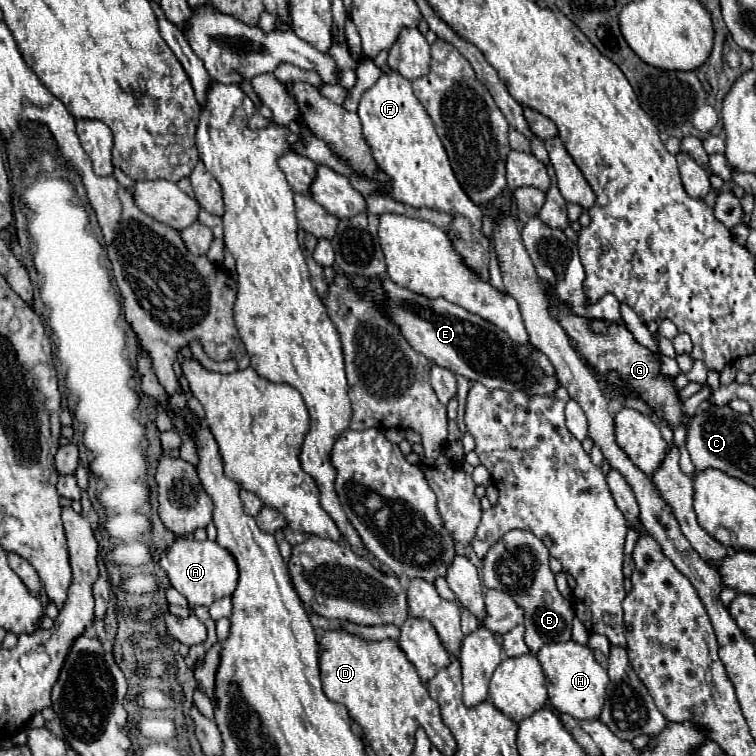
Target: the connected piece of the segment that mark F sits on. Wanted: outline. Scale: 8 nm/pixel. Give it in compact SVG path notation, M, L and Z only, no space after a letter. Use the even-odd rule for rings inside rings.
M397 71L383 73L373 87L369 87L359 101L359 117L363 123L363 135L367 143L371 145L373 157L379 163L381 171L385 171L391 177L391 183L387 187L379 187L379 183L365 181L363 177L357 177L347 169L347 163L343 163L321 139L315 135L307 135L305 143L297 141L295 151L313 159L319 165L327 165L335 169L337 173L343 173L351 179L353 187L363 193L365 197L373 191L381 191L395 201L413 205L413 207L431 207L439 211L449 211L453 215L451 229L447 231L449 239L453 241L459 255L463 255L465 263L475 269L481 279L489 279L489 241L481 233L481 207L475 207L467 195L463 195L463 189L459 187L459 181L453 175L453 169L449 165L449 157L445 153L445 147L435 133L435 123L419 103L419 99L413 95L411 81L399 75Z

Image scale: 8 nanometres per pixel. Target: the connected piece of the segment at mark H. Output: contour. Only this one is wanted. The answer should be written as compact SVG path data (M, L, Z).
M565 641L565 643L547 643L543 645L539 651L537 651L537 659L543 667L543 673L547 677L547 691L549 691L549 701L551 705L555 707L557 713L567 713L575 719L597 719L601 709L605 704L606 688L609 683L609 677L607 677L607 669L603 669L595 657L593 657L593 651L585 645L579 645L575 641Z

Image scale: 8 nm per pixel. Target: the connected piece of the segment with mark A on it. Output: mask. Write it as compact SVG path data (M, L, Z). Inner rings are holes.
M179 537L171 547L165 549L161 557L161 567L169 575L171 585L187 597L191 607L205 605L209 607L213 601L233 595L237 587L237 563L229 551L219 547L215 541L195 541L193 537Z

